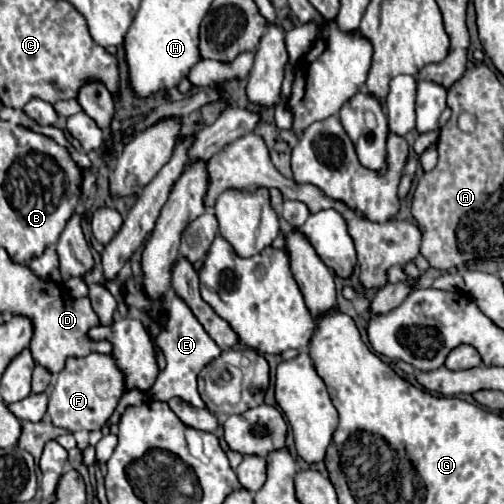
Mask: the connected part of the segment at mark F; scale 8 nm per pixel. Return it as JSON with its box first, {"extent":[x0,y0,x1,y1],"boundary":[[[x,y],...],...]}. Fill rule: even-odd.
{"extent":[47,354,125,432],"boundary":[[[89,354],[85,358],[69,358],[63,372],[59,372],[47,404],[47,416],[51,418],[53,426],[65,428],[69,432],[81,430],[101,430],[107,420],[113,416],[119,398],[125,392],[123,376],[113,360],[107,354]]]}

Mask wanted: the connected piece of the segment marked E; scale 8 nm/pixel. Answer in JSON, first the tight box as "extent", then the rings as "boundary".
{"extent":[153,292,221,408],"boundary":[[[171,292],[171,318],[169,318],[169,332],[161,332],[155,338],[157,346],[161,346],[165,358],[167,358],[167,366],[163,372],[159,372],[157,382],[153,384],[153,398],[155,400],[169,400],[173,396],[183,398],[187,402],[191,402],[197,408],[205,408],[205,402],[199,396],[197,390],[197,376],[203,370],[203,366],[207,366],[211,360],[215,360],[221,354],[221,348],[215,344],[215,340],[203,330],[203,326],[199,324],[199,320],[193,316],[193,312],[189,310],[189,306],[183,302],[183,298],[179,298],[175,292]]]}

